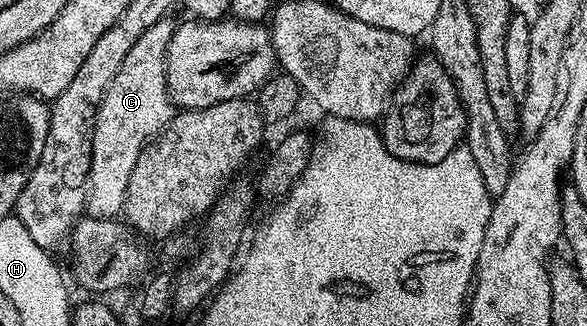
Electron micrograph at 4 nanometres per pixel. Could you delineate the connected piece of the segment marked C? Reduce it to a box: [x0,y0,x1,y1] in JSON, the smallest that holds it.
[86,17,176,219]

